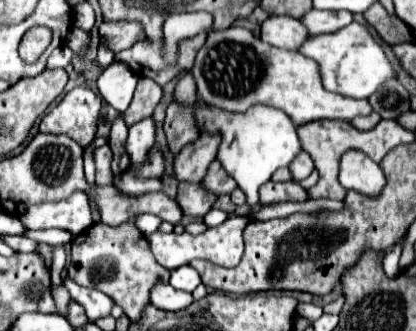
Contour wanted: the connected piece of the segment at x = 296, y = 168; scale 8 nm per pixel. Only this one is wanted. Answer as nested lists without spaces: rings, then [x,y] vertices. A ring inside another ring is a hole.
[[[304,150],[294,158],[294,162],[290,162],[290,172],[292,172],[292,178],[296,182],[308,178],[312,174],[312,170],[314,170],[314,162]]]

